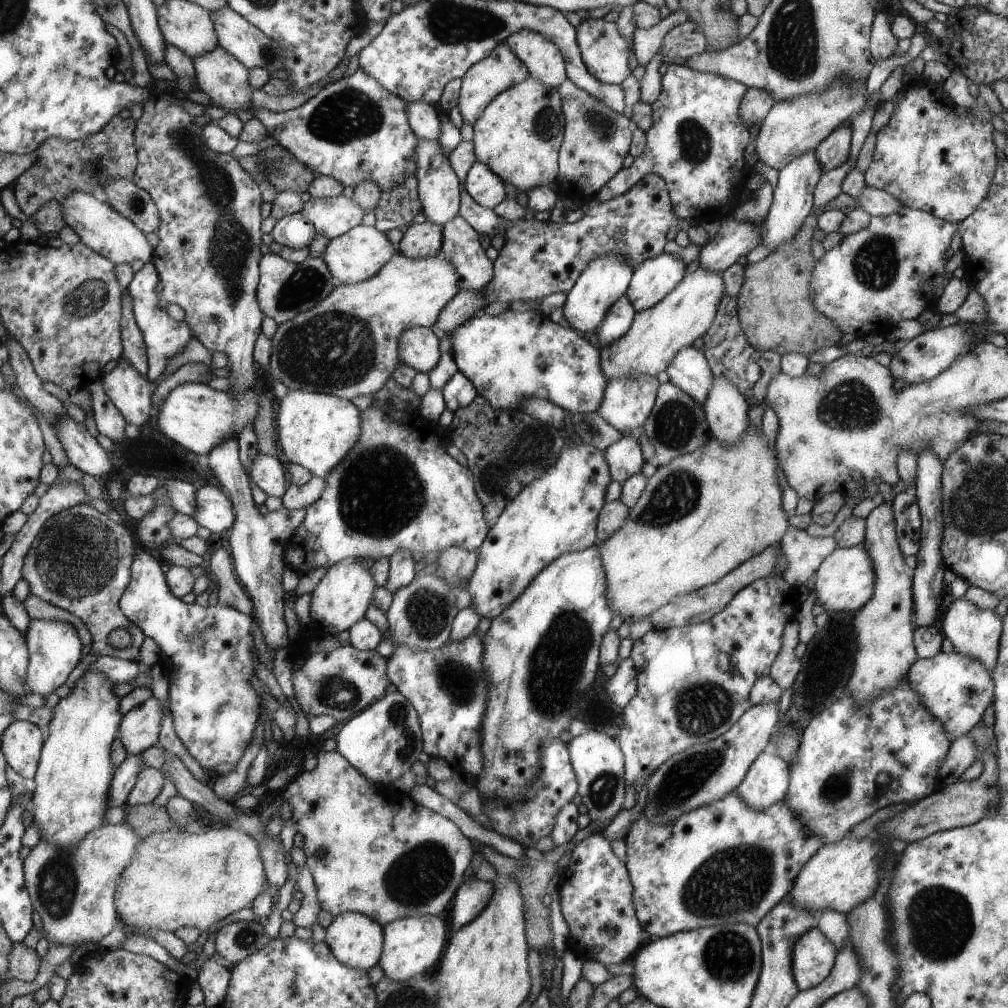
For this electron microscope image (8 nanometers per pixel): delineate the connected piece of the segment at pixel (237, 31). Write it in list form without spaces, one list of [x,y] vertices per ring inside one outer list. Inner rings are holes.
[[[228,6],[211,14],[220,46],[239,59],[245,67],[250,69],[262,66],[262,68],[266,67],[269,72],[285,68],[286,57],[282,45],[276,42],[275,39],[271,39],[267,34],[264,34],[264,31],[261,31],[259,27],[248,22],[248,19],[244,18],[243,15],[238,14]]]

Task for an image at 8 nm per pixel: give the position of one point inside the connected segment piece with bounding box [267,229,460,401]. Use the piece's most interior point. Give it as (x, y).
(348, 345)

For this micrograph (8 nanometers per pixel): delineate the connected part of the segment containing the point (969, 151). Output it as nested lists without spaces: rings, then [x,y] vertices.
[[[924,80],[924,82],[919,82],[917,85],[914,85],[914,83],[912,85],[908,84],[908,88],[902,91],[901,100],[895,103],[894,113],[891,114],[889,121],[876,134],[875,151],[872,162],[865,172],[865,184],[868,187],[889,192],[904,207],[928,211],[930,214],[936,215],[938,218],[948,222],[960,222],[970,217],[972,213],[975,213],[978,206],[986,200],[987,194],[990,193],[991,184],[995,178],[994,168],[996,168],[996,146],[992,142],[994,128],[992,128],[993,124],[990,121],[975,117],[970,111],[967,112],[966,117],[966,114],[964,114],[966,108],[957,106],[942,86],[943,84],[932,84]]]

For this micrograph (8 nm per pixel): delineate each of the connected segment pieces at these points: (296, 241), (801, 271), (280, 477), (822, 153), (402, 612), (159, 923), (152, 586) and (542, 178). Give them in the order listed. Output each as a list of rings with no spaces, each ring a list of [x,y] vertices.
[[[300,212],[277,220],[271,235],[278,244],[296,250],[309,248],[316,232],[315,226]]]
[[[810,213],[794,238],[763,260],[745,266],[745,279],[738,295],[738,314],[747,341],[760,351],[776,351],[781,356],[799,352],[809,358],[820,348],[839,345],[844,335],[830,319],[815,310],[809,295],[811,274],[817,263],[812,248],[817,218]]]
[[[259,454],[246,471],[251,476],[251,484],[259,486],[268,497],[287,492],[286,470],[278,456]]]
[[[852,124],[848,127],[836,128],[823,140],[822,144],[815,148],[819,166],[823,168],[822,175],[829,170],[838,168],[849,159],[851,138]]]
[[[434,574],[415,576],[408,586],[402,587],[393,594],[391,606],[385,612],[391,628],[383,637],[383,641],[374,649],[376,653],[384,653],[388,658],[397,645],[410,647],[413,651],[429,651],[447,644],[455,617],[459,612],[456,607],[458,592],[458,589]]]
[[[172,826],[163,833],[148,835],[136,845],[135,855],[123,874],[124,882],[117,900],[120,920],[143,933],[148,929],[174,933],[181,926],[196,927],[204,932],[228,914],[250,908],[258,894],[276,894],[275,885],[269,883],[265,876],[266,867],[258,846],[255,836],[229,826],[206,827],[199,835],[182,832]]]
[[[142,550],[131,566],[131,582],[121,605],[128,618],[140,627],[146,637],[153,638],[160,645],[160,663],[166,675],[172,677],[168,700],[176,734],[203,769],[211,775],[227,775],[236,768],[249,742],[253,740],[260,714],[260,696],[248,683],[250,676],[254,676],[256,672],[253,653],[260,654],[254,646],[252,636],[254,618],[220,603],[216,606],[185,603],[171,595],[165,584],[158,557]]]
[[[530,76],[500,93],[473,124],[475,157],[486,163],[504,183],[516,186],[519,192],[539,186],[549,187],[557,180],[556,174],[559,174],[559,150],[560,144],[563,144],[565,129],[566,116],[559,90],[539,83]]]

